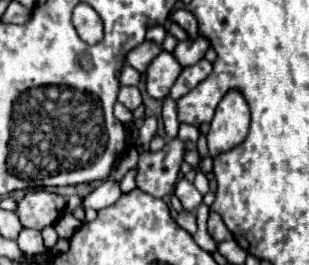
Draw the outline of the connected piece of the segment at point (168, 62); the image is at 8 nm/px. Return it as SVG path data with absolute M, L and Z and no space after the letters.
M165 50L159 52L159 56L155 56L145 72L145 88L147 94L151 98L165 98L169 94L169 88L173 86L173 82L177 80L177 76L181 74L181 66L179 62Z

